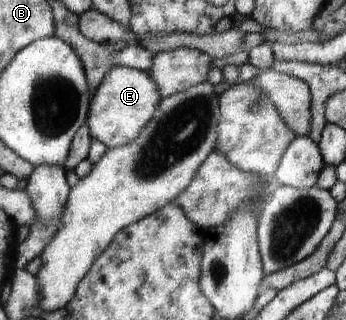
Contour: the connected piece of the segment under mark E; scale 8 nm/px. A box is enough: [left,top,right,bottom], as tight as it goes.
[87,65,162,149]

